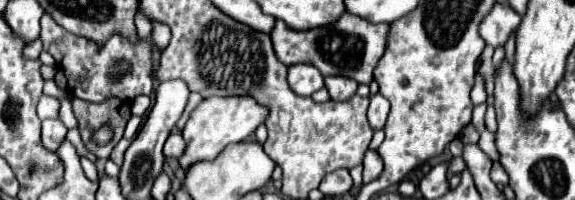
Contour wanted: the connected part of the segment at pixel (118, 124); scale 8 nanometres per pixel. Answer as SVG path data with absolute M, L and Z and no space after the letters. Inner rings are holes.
M77 97L71 99L71 107L75 117L79 119L79 133L85 143L85 147L98 158L108 159L113 147L123 137L127 119L131 117L131 109L127 101L109 99L103 103L87 103ZM109 125L113 131L113 139L107 145L93 143L93 133L99 131L99 127Z

